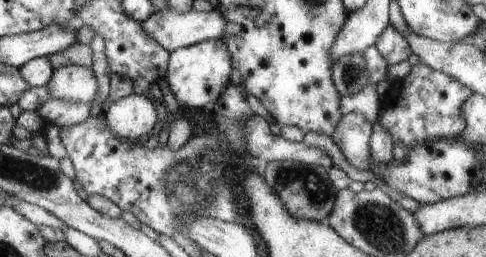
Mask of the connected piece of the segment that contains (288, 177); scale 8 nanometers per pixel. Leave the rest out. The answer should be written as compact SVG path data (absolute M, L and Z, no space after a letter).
M293 161L268 162L264 179L276 191L276 195L284 205L284 209L296 219L310 219L323 222L332 211L339 192L328 177L329 169L318 165L306 165Z

